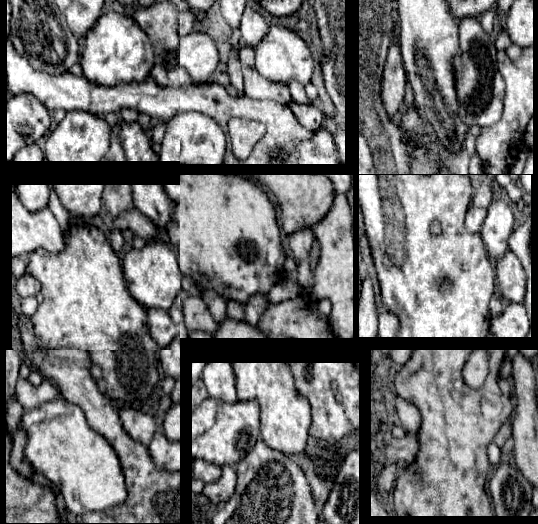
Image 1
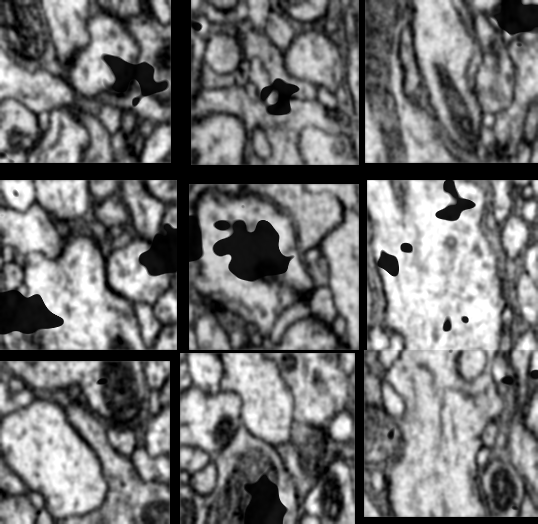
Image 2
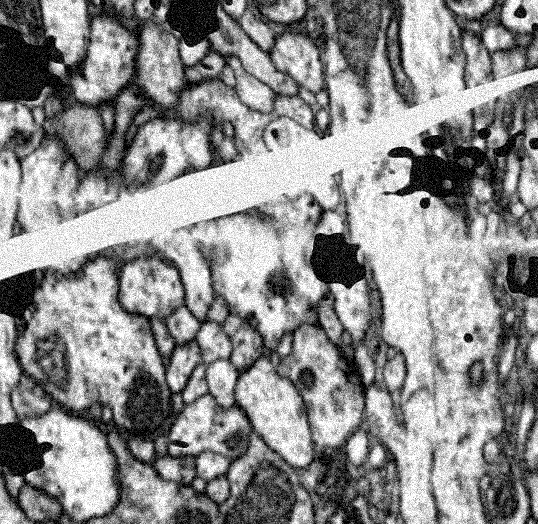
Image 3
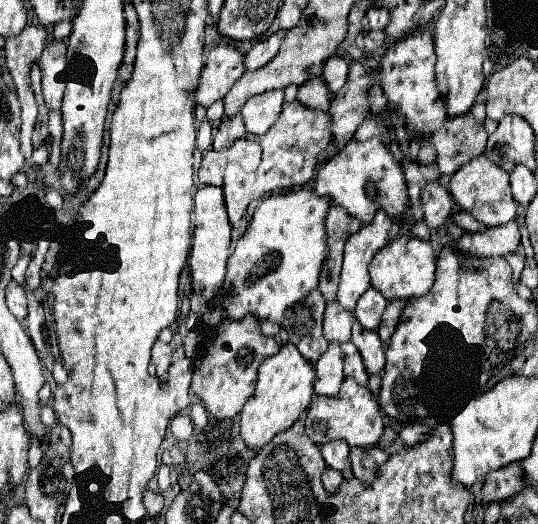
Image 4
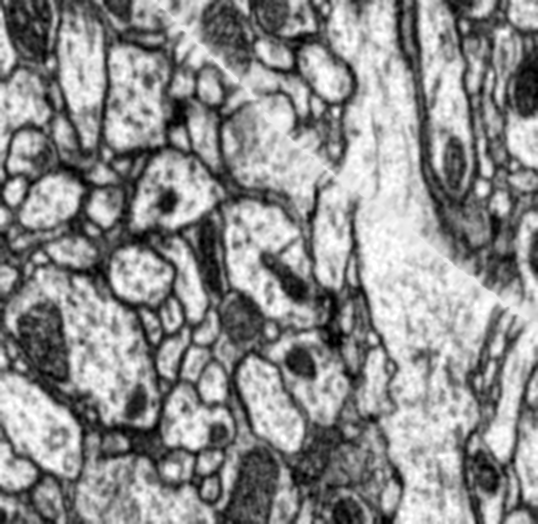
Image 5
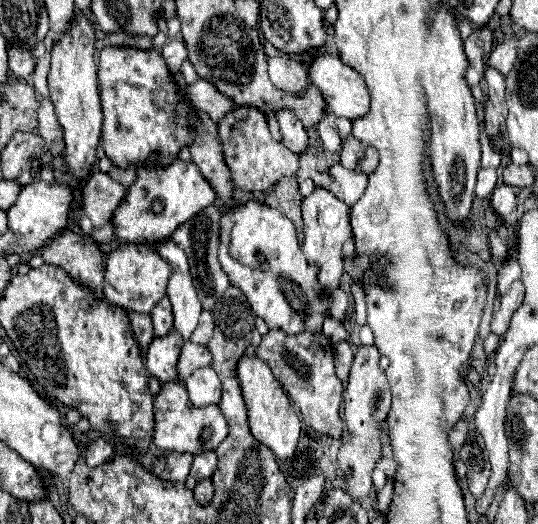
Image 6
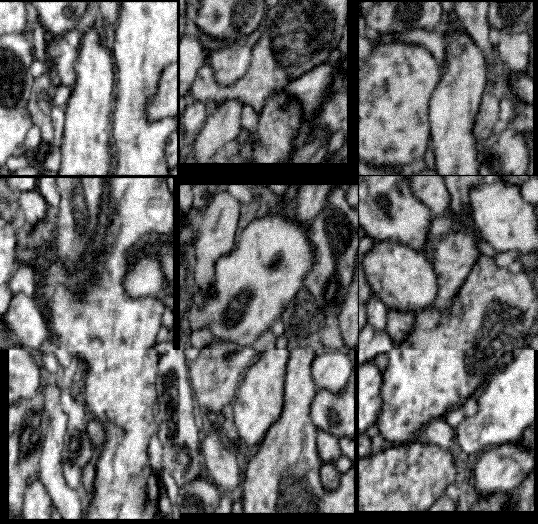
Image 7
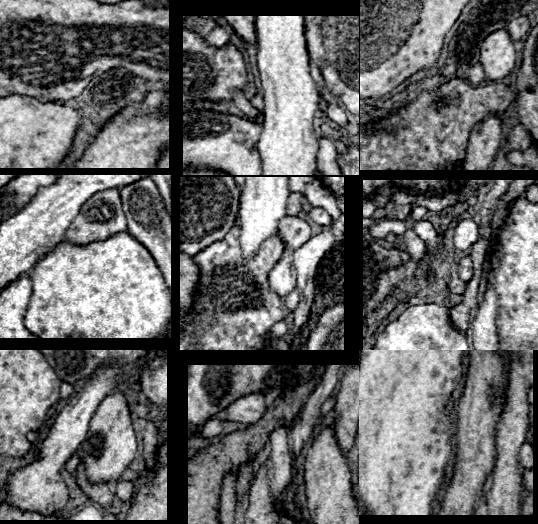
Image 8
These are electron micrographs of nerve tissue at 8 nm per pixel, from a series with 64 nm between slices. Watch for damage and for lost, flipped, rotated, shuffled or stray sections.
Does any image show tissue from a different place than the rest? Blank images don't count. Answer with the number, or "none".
8

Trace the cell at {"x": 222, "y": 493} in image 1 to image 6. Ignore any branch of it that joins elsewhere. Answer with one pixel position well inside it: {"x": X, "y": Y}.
{"x": 204, "y": 493}

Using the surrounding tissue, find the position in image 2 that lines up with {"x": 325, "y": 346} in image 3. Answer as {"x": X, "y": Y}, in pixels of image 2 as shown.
{"x": 320, "y": 335}

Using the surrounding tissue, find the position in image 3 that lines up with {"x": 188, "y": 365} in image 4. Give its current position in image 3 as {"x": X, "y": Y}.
{"x": 364, "y": 387}

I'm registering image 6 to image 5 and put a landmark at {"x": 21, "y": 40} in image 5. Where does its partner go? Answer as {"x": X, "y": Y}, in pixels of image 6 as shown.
{"x": 15, "y": 41}

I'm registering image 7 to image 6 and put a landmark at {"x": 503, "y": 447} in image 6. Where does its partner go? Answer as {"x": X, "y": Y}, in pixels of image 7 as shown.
{"x": 43, "y": 447}

